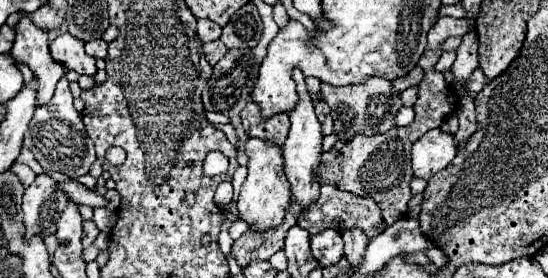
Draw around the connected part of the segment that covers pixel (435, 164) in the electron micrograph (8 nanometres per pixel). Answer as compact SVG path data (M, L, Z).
M430 130L412 146L414 178L428 180L432 174L444 170L452 162L454 154L456 154L454 136L440 130Z

